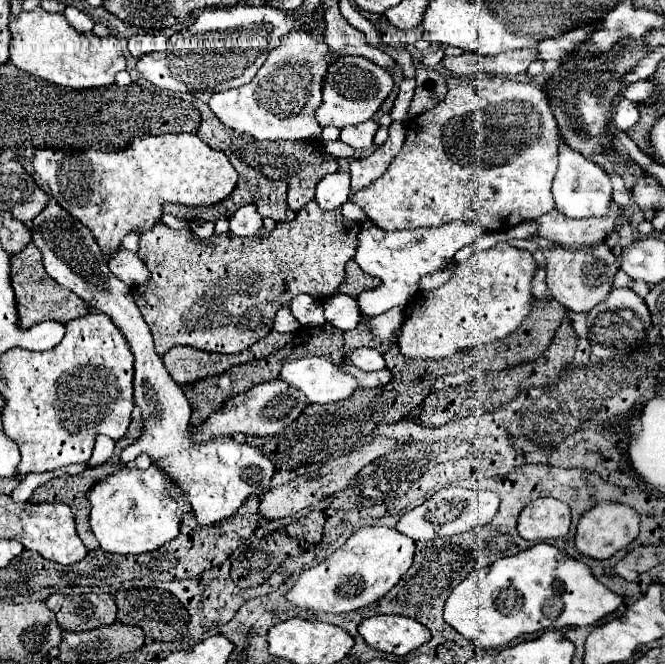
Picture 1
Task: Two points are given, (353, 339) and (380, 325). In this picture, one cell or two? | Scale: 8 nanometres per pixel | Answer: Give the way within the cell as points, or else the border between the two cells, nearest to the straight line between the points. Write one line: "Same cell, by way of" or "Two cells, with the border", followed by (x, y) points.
Two cells, with the border (371, 318), (368, 326), (374, 333), (374, 336), (380, 340), (390, 341), (392, 336), (401, 329)

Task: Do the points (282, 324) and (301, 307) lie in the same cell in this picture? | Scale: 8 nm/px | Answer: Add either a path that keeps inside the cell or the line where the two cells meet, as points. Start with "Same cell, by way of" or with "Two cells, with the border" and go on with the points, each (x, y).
Two cells, with the border (288, 305), (289, 309), (291, 310), (292, 316), (294, 316), (294, 318), (298, 320), (298, 322), (301, 324), (301, 327)

